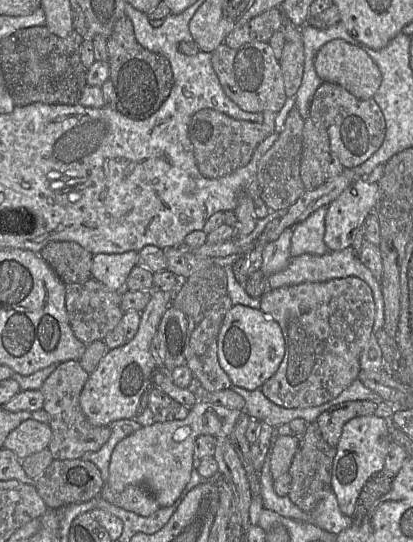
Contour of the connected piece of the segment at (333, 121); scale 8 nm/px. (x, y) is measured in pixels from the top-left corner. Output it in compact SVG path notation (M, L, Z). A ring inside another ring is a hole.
M323 81L316 89L311 100L310 117L326 129L330 151L338 157L345 169L363 164L385 139L386 122L376 101L373 98L359 99L335 83Z

